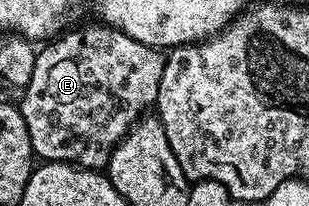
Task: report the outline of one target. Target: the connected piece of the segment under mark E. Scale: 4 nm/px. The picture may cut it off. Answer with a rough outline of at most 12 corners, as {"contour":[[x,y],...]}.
{"contour":[[105,23],[38,53],[35,158],[105,170],[166,57]]}

